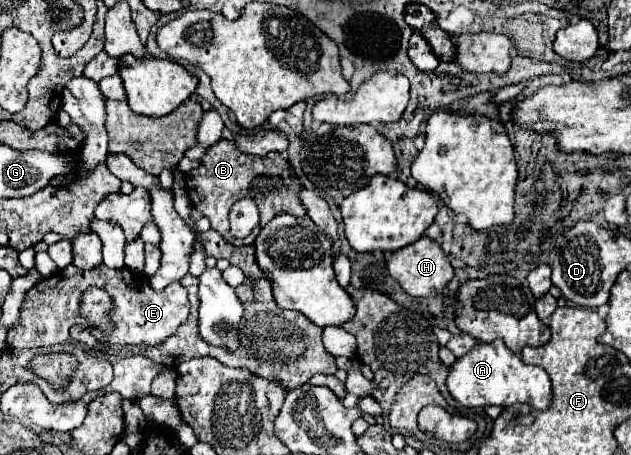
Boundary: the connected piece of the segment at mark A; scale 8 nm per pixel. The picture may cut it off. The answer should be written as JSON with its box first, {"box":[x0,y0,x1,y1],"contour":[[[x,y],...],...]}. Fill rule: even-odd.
{"box":[447,339,551,411],"contour":[[[495,339],[493,343],[477,343],[477,347],[459,357],[449,367],[447,389],[463,407],[509,407],[513,403],[527,403],[533,409],[543,411],[551,405],[551,381],[545,369],[523,363],[521,357],[509,351],[501,339]]]}

